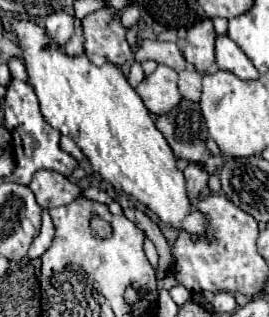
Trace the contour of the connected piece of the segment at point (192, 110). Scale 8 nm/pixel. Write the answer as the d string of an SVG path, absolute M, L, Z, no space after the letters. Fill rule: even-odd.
M181 99L177 107L157 119L157 129L165 135L167 143L179 159L203 161L211 173L217 171L217 167L223 163L223 155L209 155L205 149L207 127L199 103Z

